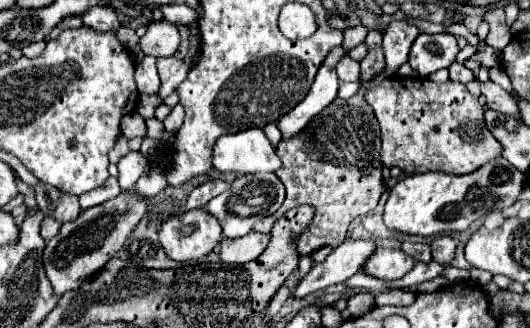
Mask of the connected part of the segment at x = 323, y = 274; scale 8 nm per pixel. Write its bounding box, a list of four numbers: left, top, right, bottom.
[294,239,376,297]

